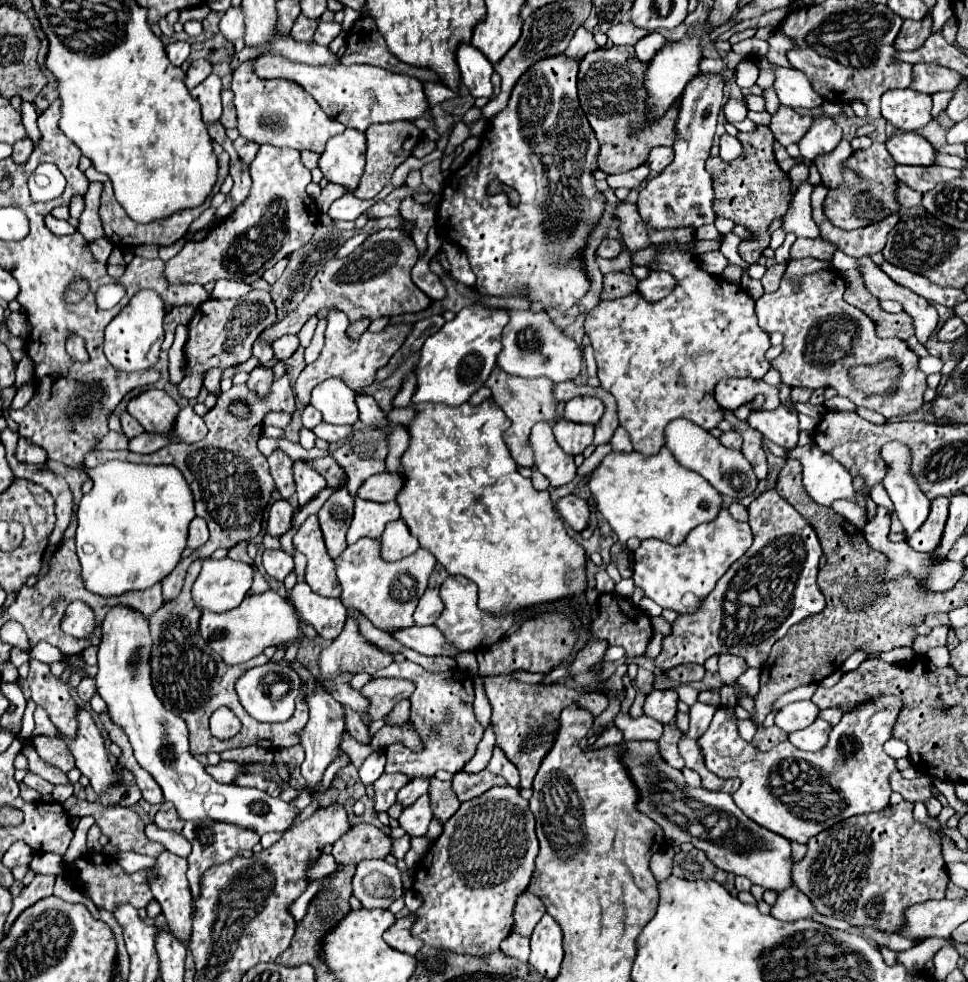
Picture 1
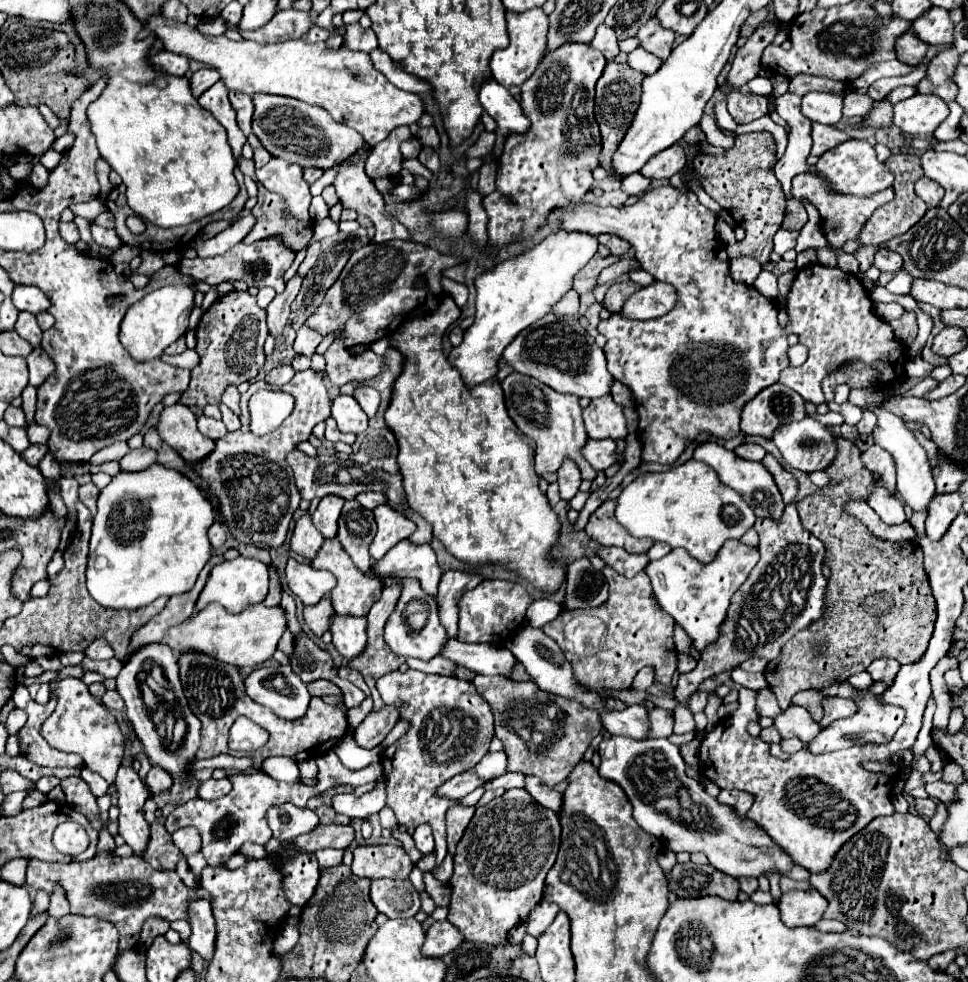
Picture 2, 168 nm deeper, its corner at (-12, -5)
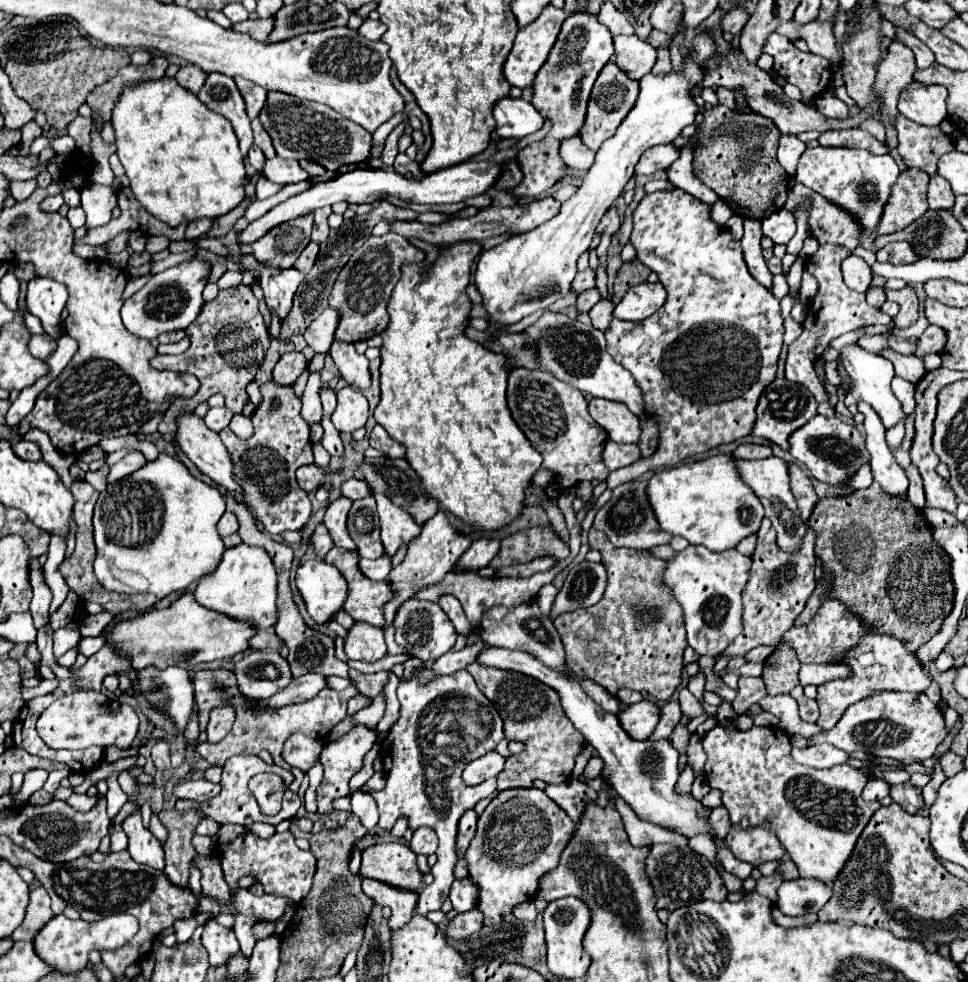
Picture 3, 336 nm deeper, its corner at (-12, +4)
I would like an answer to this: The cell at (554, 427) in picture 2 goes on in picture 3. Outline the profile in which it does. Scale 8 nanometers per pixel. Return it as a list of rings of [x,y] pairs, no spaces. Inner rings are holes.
[[[512,369],[508,377],[508,407],[530,445],[544,457],[542,469],[552,473],[560,489],[572,489],[582,481],[606,481],[610,471],[602,461],[602,449],[608,437],[590,417],[588,403],[578,389],[564,385],[546,371]]]

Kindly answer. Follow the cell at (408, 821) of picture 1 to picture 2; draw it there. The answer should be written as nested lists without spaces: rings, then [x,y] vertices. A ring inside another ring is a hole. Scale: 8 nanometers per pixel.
[[[420,824],[420,826],[416,826],[412,838],[414,838],[414,842],[416,842],[416,848],[418,848],[422,854],[430,854],[430,852],[434,850],[434,836],[432,836],[432,826],[430,826],[430,824]]]

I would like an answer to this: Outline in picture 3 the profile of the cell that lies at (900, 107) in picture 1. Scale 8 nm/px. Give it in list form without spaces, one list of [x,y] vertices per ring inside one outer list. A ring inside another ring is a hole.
[[[912,81],[900,93],[898,111],[918,125],[940,125],[946,119],[948,89],[942,85],[924,85]]]

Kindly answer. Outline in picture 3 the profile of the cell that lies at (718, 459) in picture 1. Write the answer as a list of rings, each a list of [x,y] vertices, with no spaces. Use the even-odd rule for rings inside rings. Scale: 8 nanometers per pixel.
[[[768,457],[764,461],[736,461],[736,465],[738,465],[742,479],[758,493],[758,497],[766,509],[766,517],[772,521],[772,525],[776,529],[778,549],[782,549],[786,553],[798,553],[802,547],[802,539],[808,531],[808,525],[802,521],[796,499],[790,491],[788,463],[784,459],[778,459],[778,457]]]

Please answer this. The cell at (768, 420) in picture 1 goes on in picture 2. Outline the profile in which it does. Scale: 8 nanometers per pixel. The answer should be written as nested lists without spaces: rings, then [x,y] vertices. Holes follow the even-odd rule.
[[[810,416],[778,426],[772,434],[772,442],[782,452],[786,464],[802,472],[826,468],[836,454],[834,436],[826,430],[826,426]]]

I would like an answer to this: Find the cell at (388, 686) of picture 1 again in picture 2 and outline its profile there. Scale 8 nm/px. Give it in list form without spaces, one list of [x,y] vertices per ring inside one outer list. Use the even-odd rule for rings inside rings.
[[[386,704],[380,710],[372,710],[354,732],[358,746],[362,748],[378,746],[400,718],[402,718],[400,710],[394,704]]]

